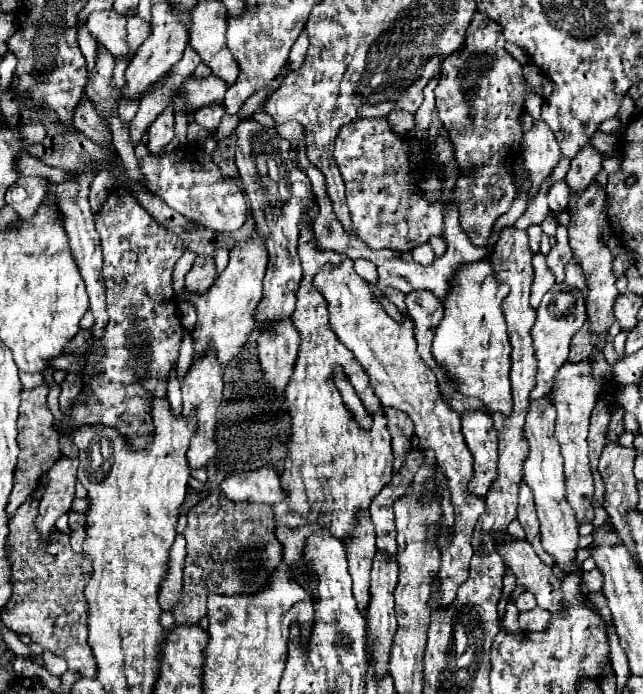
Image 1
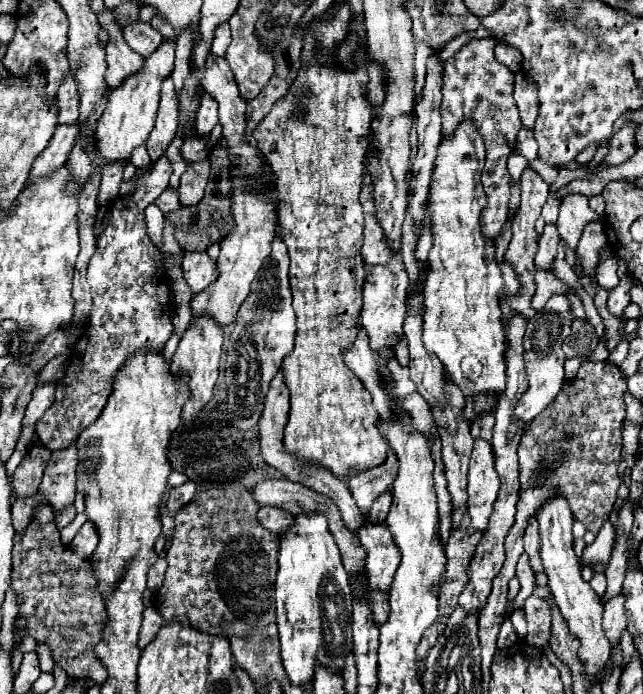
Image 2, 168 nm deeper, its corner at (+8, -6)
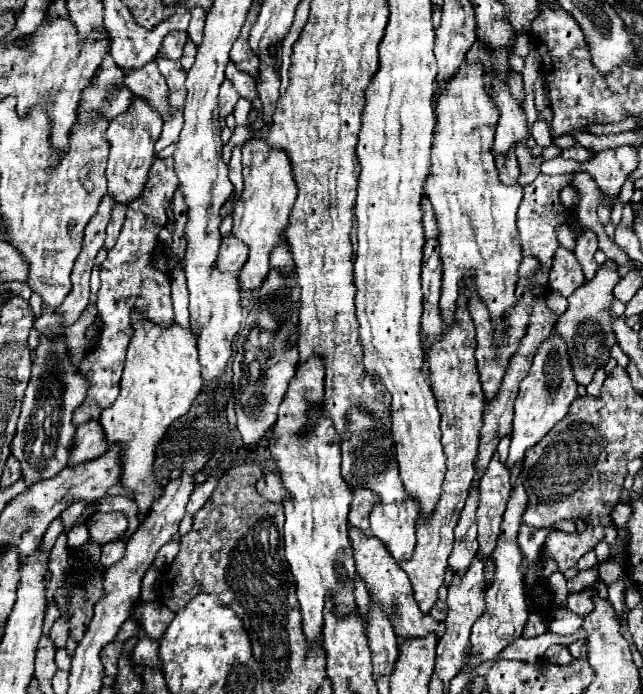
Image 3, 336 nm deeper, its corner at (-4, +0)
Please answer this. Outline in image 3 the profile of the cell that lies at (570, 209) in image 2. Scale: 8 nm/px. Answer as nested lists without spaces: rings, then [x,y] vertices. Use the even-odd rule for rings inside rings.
[[[584,230],[582,236],[578,238],[578,244],[576,244],[576,258],[584,270],[584,276],[586,280],[592,280],[598,272],[598,262],[594,260],[594,254],[598,250],[598,240],[596,240],[596,234],[592,230]]]

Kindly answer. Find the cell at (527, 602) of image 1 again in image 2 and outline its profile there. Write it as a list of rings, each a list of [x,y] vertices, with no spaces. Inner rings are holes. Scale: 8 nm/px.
[[[522,608],[514,610],[512,616],[510,616],[510,620],[512,620],[512,624],[514,624],[516,632],[518,632],[518,638],[524,638],[524,636],[526,636],[526,618],[524,618],[524,610],[522,610]]]

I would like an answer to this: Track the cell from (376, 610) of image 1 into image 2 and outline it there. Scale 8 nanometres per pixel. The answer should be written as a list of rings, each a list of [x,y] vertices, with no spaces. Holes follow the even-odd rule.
[[[366,522],[364,528],[360,528],[360,544],[366,550],[368,588],[388,592],[400,564],[400,552],[396,552],[396,544],[392,544],[388,528],[384,528],[384,524]]]

